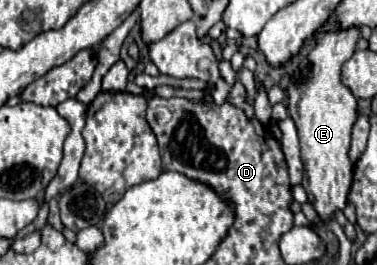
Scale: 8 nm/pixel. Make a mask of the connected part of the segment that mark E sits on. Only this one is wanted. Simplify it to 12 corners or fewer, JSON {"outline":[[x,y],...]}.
{"outline":[[358,30],[324,34],[286,88],[302,188],[346,208],[356,98],[340,80]]}

